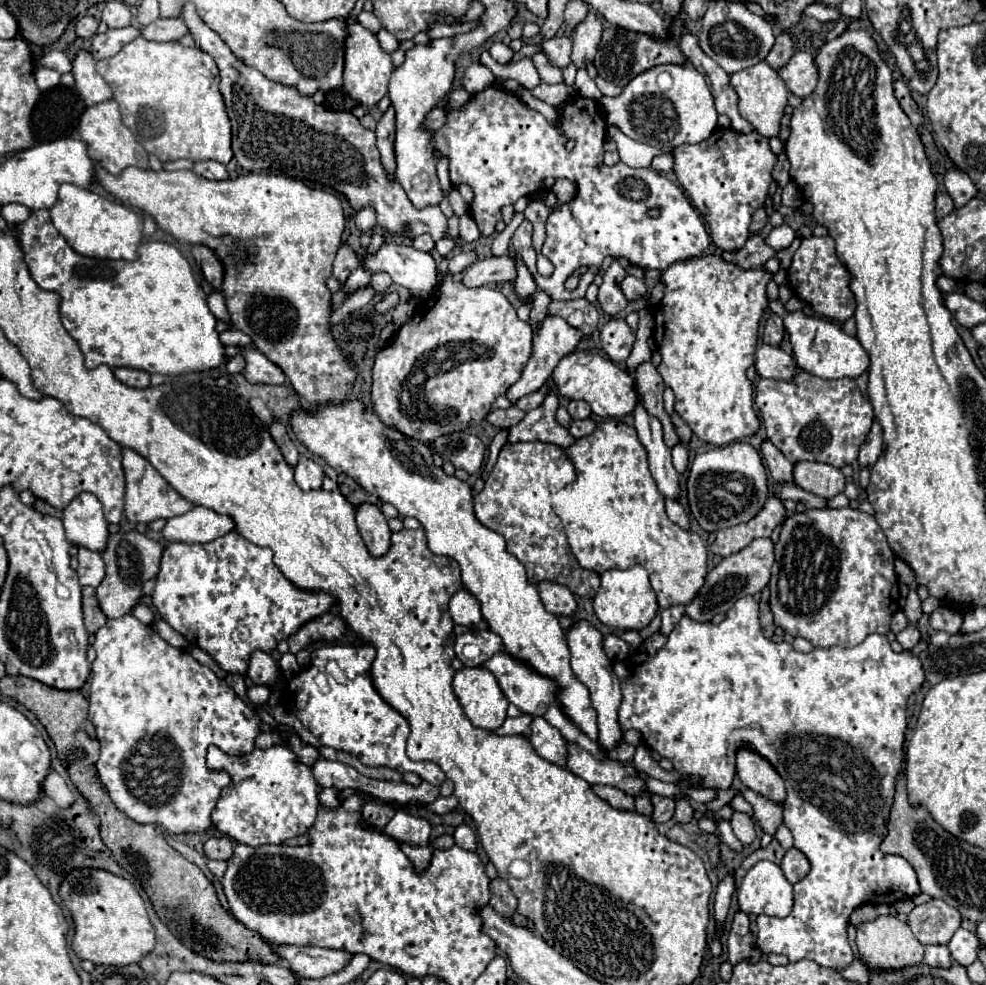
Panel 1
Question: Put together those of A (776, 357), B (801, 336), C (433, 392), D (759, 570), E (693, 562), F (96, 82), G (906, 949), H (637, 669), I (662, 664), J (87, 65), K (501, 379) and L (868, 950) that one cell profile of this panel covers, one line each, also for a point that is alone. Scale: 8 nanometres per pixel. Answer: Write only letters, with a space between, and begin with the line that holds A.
A
B
C K
D
E
F J
G L
H I

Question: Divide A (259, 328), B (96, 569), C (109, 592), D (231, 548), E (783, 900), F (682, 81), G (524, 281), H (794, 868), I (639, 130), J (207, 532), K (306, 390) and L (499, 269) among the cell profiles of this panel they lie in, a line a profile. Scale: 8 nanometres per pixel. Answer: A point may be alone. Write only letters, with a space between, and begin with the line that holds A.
A K
B
C
D
E
F I
G
H
J
L

